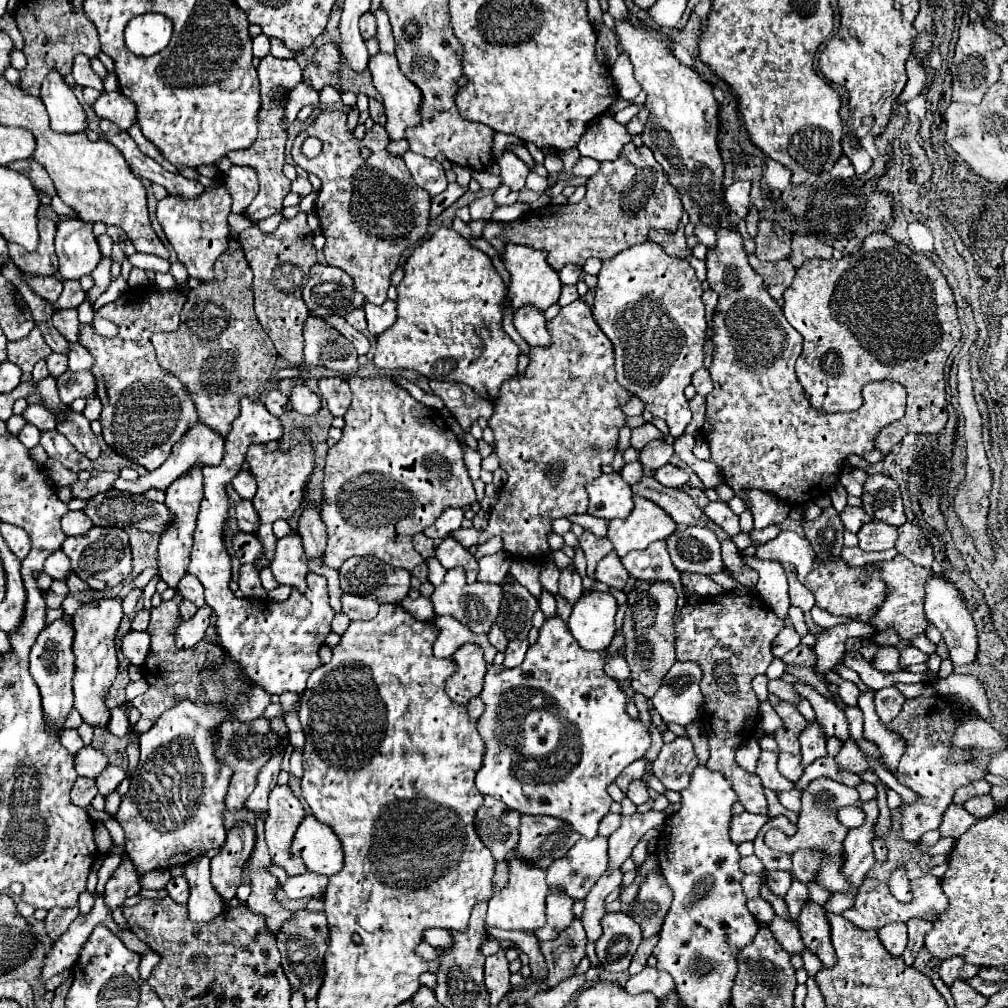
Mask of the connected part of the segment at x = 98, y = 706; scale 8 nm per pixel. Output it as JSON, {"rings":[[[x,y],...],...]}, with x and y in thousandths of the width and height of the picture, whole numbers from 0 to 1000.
{"rings":[[[98,594],[92,598],[82,600],[72,610],[72,624],[74,624],[74,636],[72,636],[72,648],[74,648],[74,672],[72,672],[72,686],[74,686],[74,703],[80,707],[82,715],[86,719],[92,719],[96,723],[106,723],[110,715],[110,705],[106,701],[108,682],[112,680],[116,672],[116,650],[114,650],[114,628],[118,624],[122,606],[120,606],[122,594]]]}

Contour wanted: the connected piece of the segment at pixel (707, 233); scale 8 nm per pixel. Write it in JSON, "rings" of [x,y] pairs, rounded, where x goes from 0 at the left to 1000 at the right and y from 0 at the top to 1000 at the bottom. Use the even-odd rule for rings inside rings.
{"rings":[[[697,219],[693,223],[689,223],[689,235],[701,245],[705,245],[709,241],[709,229],[705,225],[701,225]]]}

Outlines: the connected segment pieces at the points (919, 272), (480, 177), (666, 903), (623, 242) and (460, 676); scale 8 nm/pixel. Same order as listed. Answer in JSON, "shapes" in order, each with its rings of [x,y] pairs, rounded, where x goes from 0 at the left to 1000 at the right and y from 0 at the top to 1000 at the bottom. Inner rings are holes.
{"shapes":[[[[864,231],[858,235],[852,251],[848,253],[840,253],[834,257],[803,257],[799,259],[787,275],[787,281],[779,287],[777,291],[777,313],[779,316],[797,332],[797,350],[791,356],[789,368],[791,374],[799,386],[801,396],[807,400],[807,404],[813,404],[816,408],[828,410],[828,408],[846,408],[846,404],[854,402],[854,384],[862,378],[870,378],[870,376],[888,376],[892,378],[898,386],[900,386],[900,410],[896,416],[876,424],[874,428],[894,428],[894,430],[878,430],[878,434],[874,434],[874,449],[880,451],[888,441],[894,439],[894,436],[900,430],[932,430],[938,420],[939,420],[939,396],[938,396],[938,376],[936,376],[936,366],[938,366],[938,358],[943,352],[943,348],[947,346],[947,342],[953,336],[953,322],[949,316],[949,305],[947,305],[947,297],[945,297],[945,289],[941,285],[941,281],[938,279],[936,271],[928,265],[928,261],[914,253],[904,249],[900,243],[890,241],[884,233],[880,231]]],[[[469,170],[467,176],[469,176],[479,188],[487,188],[487,189],[491,189],[491,188],[497,184],[497,178],[491,176],[491,174],[487,174],[485,170]]],[[[654,862],[646,864],[636,876],[632,892],[624,898],[622,906],[632,912],[638,922],[638,930],[646,930],[656,924],[656,916],[666,900],[666,882]]],[[[622,142],[612,156],[612,160],[598,160],[596,168],[592,174],[582,178],[582,193],[576,201],[572,203],[541,203],[537,207],[529,207],[517,217],[505,221],[503,225],[497,225],[495,221],[485,219],[483,225],[479,227],[479,235],[493,247],[497,249],[501,239],[509,239],[515,243],[525,243],[531,247],[543,249],[543,261],[555,269],[563,261],[572,261],[578,263],[584,255],[594,255],[596,259],[612,253],[614,249],[620,249],[632,241],[642,239],[642,229],[644,227],[662,227],[670,229],[672,221],[676,219],[676,197],[672,191],[672,186],[664,182],[664,174],[660,172],[658,166],[650,160],[648,152],[644,146],[630,146],[628,142]]],[[[469,638],[457,640],[451,650],[451,658],[455,660],[453,668],[443,674],[441,686],[445,691],[457,699],[463,699],[469,689],[475,689],[479,684],[479,672],[483,666],[483,658],[479,654],[477,642]]]]}

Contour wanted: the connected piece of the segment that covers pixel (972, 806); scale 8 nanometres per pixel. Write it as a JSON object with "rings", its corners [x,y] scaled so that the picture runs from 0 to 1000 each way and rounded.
{"rings":[[[976,789],[963,792],[955,799],[963,809],[967,809],[969,813],[977,811],[977,809],[983,809],[987,805],[986,794],[982,789]]]}

